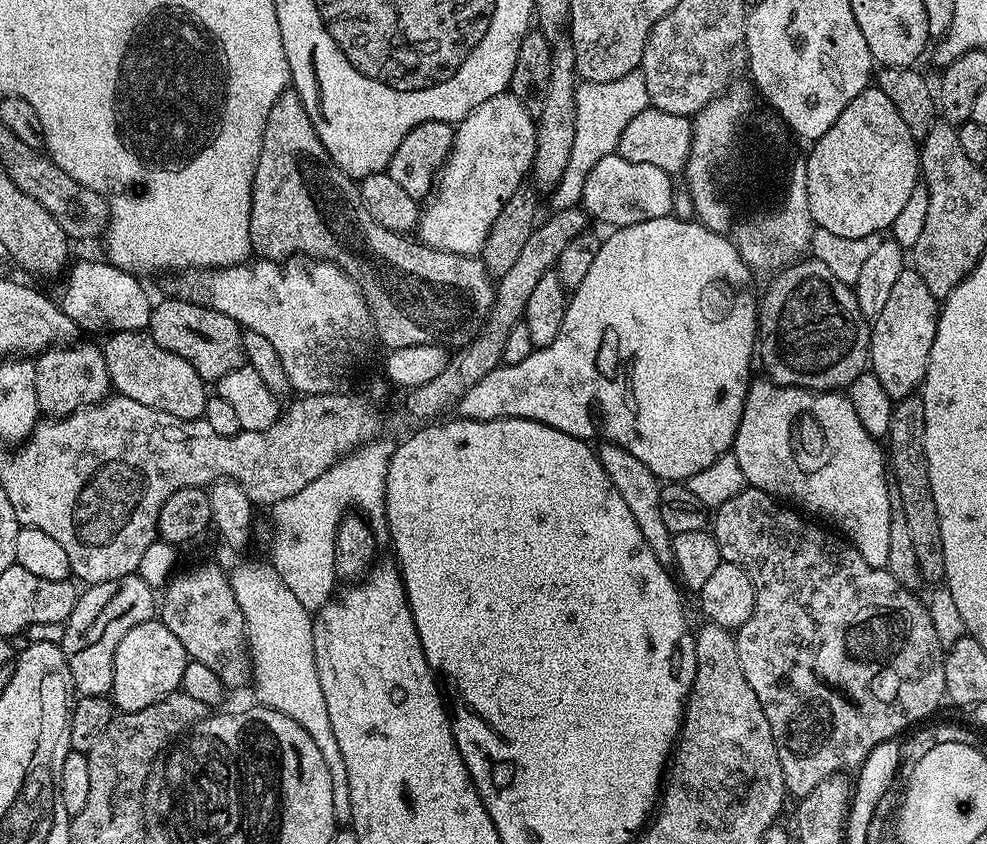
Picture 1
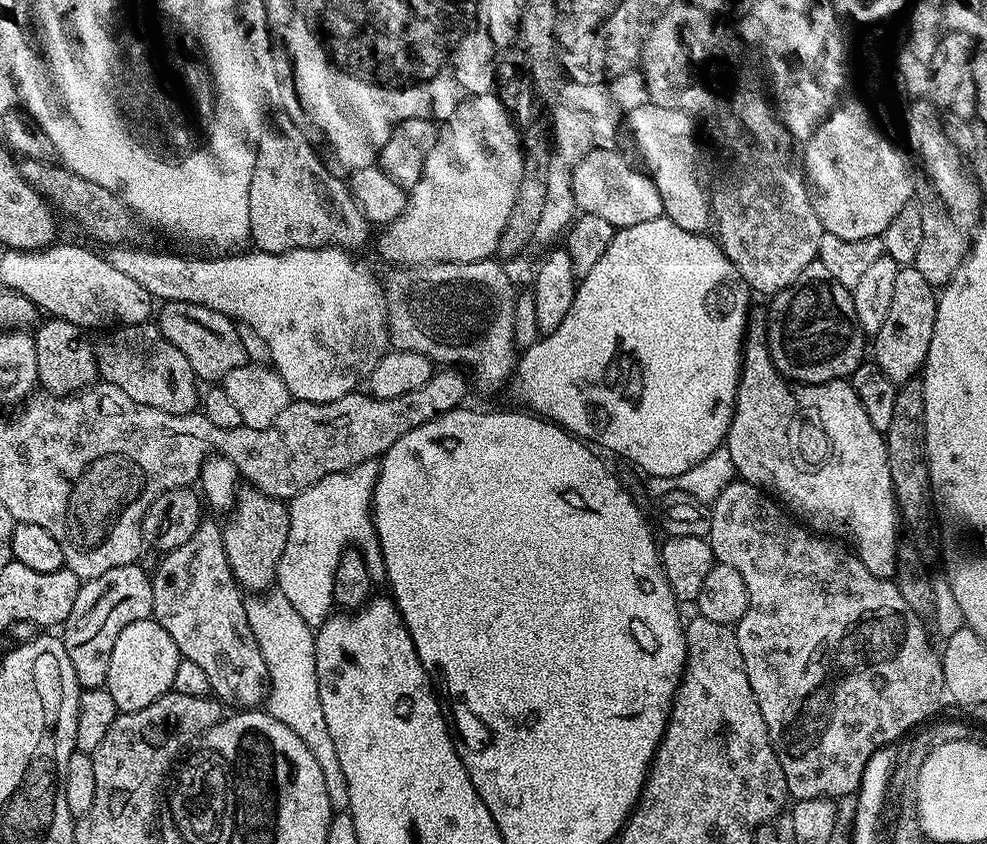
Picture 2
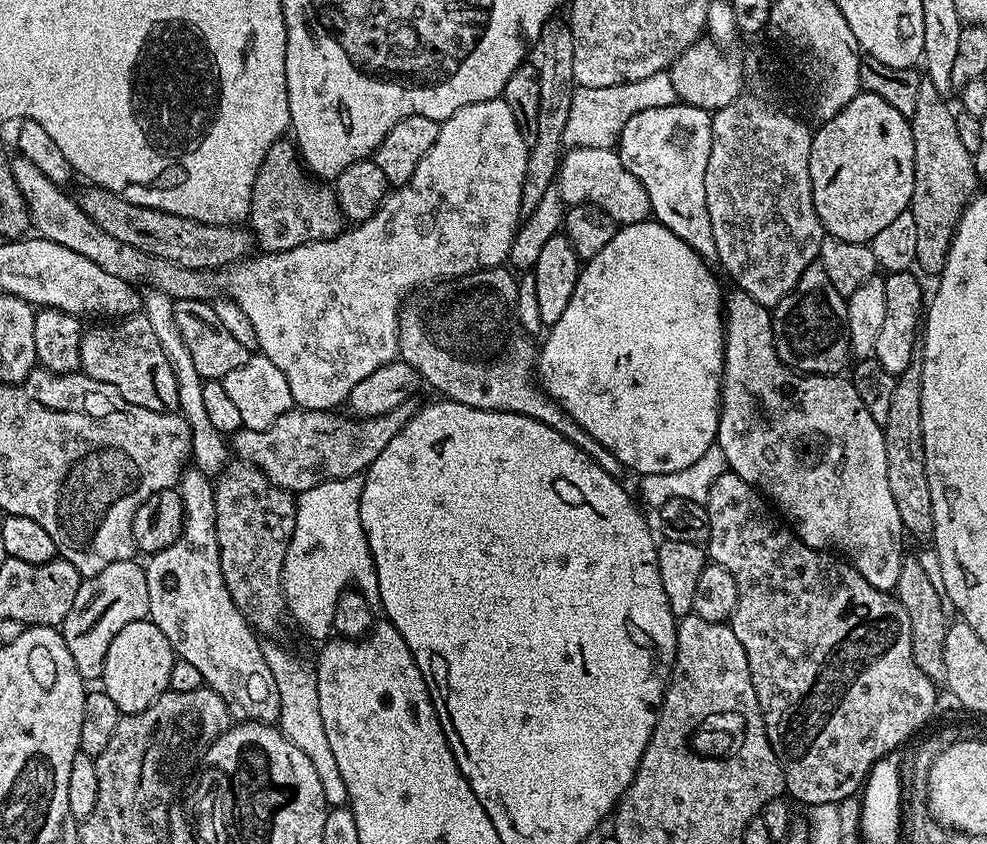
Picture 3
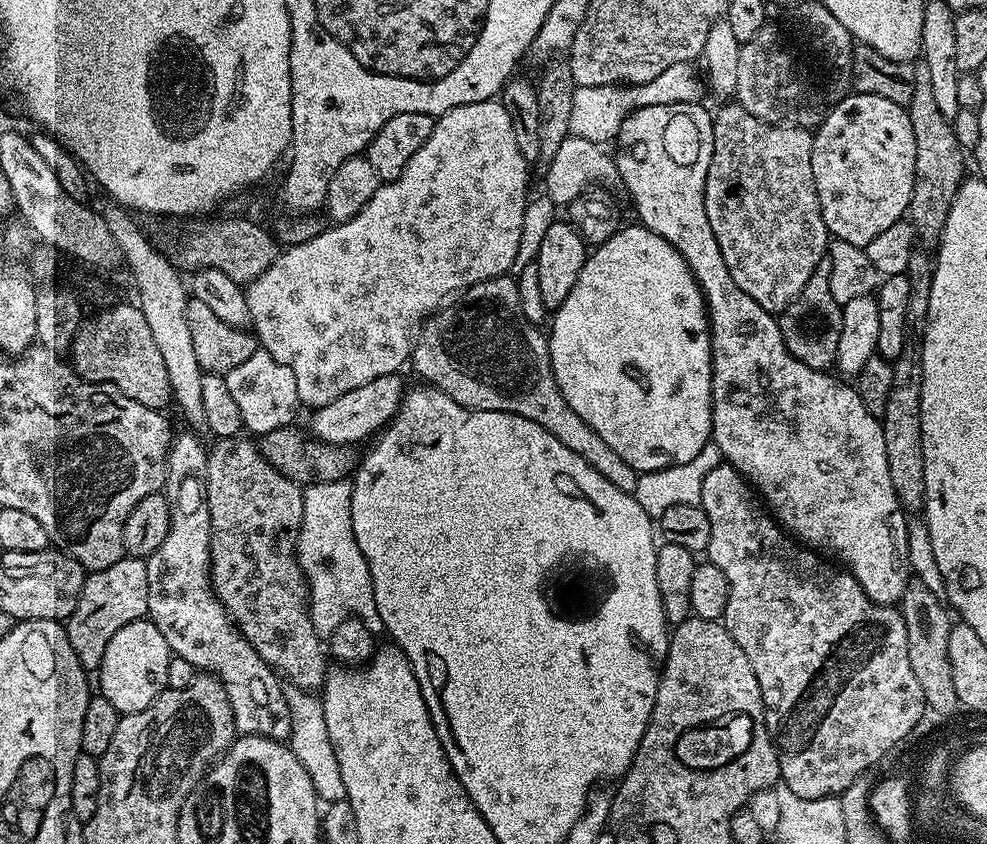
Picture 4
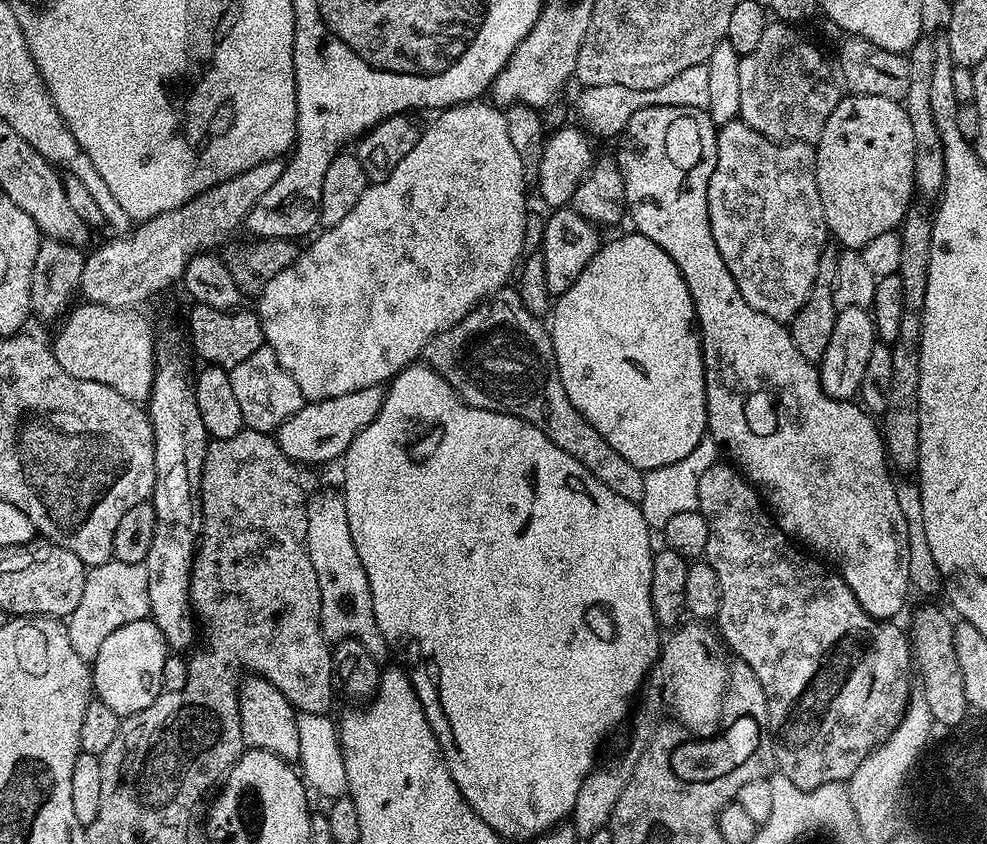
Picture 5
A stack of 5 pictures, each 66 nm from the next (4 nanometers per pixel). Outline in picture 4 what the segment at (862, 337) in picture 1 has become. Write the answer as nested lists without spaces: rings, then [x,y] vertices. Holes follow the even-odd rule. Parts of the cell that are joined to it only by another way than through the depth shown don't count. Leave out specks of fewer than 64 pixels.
[[[818,270],[802,286],[796,300],[785,306],[779,313],[780,333],[784,339],[786,350],[798,362],[802,362],[811,368],[827,369],[835,361],[838,342],[842,334],[842,314],[844,309],[841,304],[834,302],[834,294],[830,294],[830,282],[828,273]]]

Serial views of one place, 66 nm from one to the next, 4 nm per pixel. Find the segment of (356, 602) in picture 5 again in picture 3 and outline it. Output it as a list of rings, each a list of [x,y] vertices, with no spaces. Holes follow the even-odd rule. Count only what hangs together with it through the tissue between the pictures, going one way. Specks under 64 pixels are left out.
[[[351,476],[345,480],[328,480],[296,496],[296,521],[282,566],[282,590],[287,615],[296,619],[305,637],[312,632],[333,635],[334,606],[338,606],[338,598],[350,586],[355,585],[370,602],[380,599],[378,574],[362,530],[360,495],[363,492],[363,483]]]

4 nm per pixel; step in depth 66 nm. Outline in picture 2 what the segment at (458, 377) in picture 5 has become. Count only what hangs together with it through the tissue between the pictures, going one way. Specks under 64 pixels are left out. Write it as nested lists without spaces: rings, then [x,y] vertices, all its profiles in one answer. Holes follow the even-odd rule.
[[[496,258],[479,260],[478,262],[446,262],[445,264],[426,264],[423,266],[400,266],[388,276],[388,281],[383,281],[384,301],[388,311],[388,343],[397,352],[413,352],[422,354],[430,358],[436,366],[463,366],[470,373],[471,383],[480,392],[496,392],[500,387],[507,385],[511,381],[518,359],[518,349],[514,338],[514,314],[517,286],[512,285],[512,280],[508,277],[508,272],[499,264],[501,261]]]

